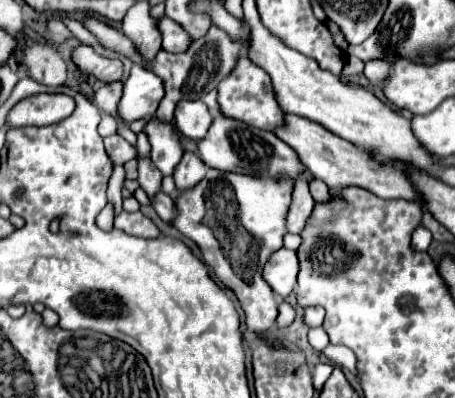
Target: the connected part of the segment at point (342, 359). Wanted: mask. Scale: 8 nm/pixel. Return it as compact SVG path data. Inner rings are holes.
M328 344L322 354L332 362L332 364L338 364L338 366L344 366L348 370L352 370L356 374L356 356L352 354L352 350L344 348L344 346L332 346Z

